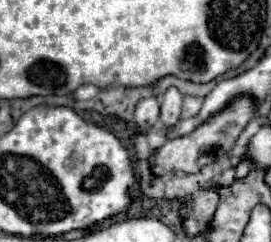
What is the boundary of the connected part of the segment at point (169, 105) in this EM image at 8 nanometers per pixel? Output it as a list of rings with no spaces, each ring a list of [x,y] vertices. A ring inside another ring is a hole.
[[[169,87],[161,101],[161,121],[165,127],[173,127],[181,119],[181,103],[183,95],[175,87]]]

